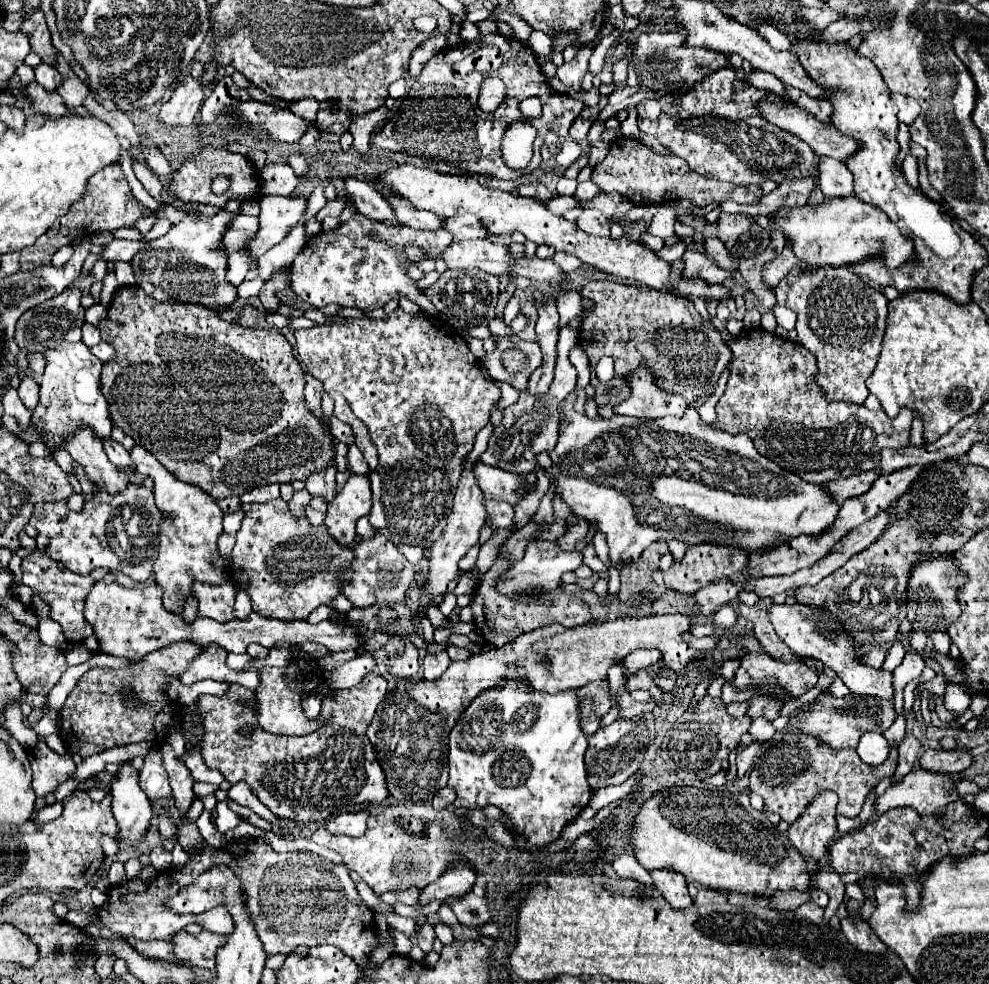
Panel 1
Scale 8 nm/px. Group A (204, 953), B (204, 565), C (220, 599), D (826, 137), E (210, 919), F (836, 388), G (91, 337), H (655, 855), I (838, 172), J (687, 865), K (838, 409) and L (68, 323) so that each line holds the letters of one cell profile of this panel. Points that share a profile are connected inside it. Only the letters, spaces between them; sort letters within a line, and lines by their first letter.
A
B
C
D
E
F
G
H J
I
K
L

